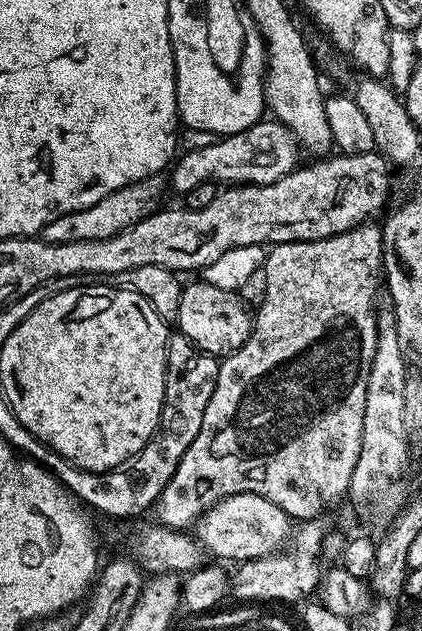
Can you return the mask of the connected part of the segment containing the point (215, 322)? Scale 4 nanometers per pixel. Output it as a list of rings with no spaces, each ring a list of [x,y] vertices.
[[[196,281],[184,288],[177,310],[176,326],[180,334],[189,342],[194,343],[200,351],[205,351],[214,357],[232,355],[243,346],[247,337],[253,331],[254,316],[245,308],[242,297],[236,291],[215,289],[215,285],[204,281]]]

